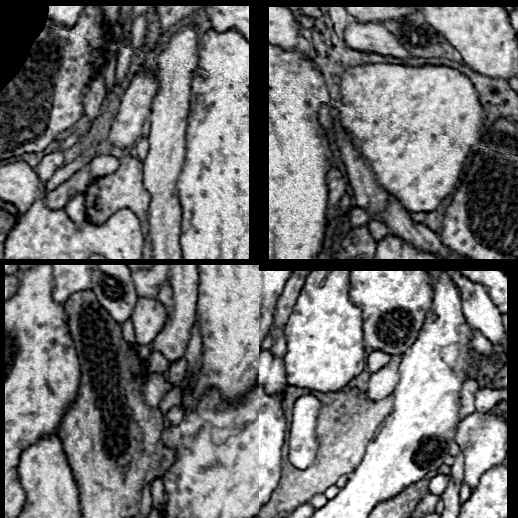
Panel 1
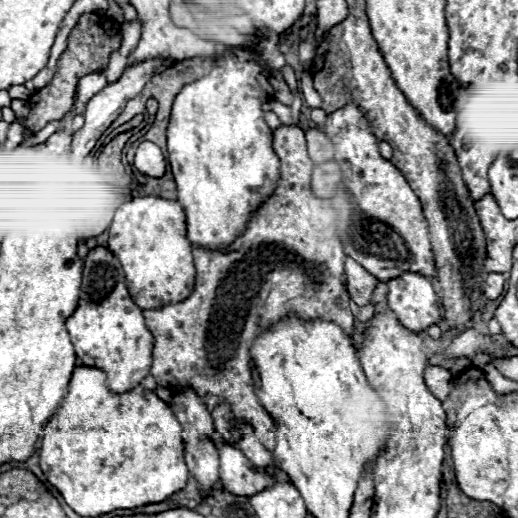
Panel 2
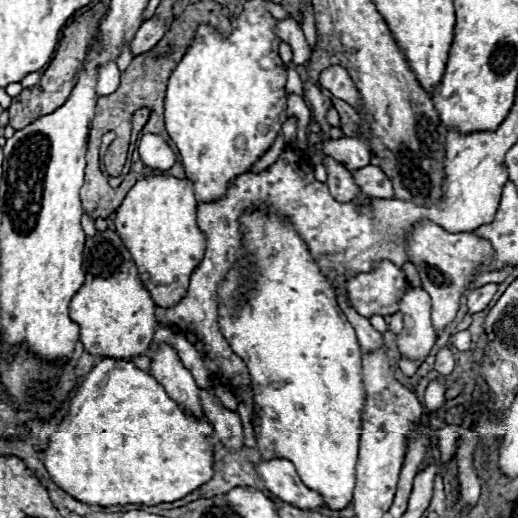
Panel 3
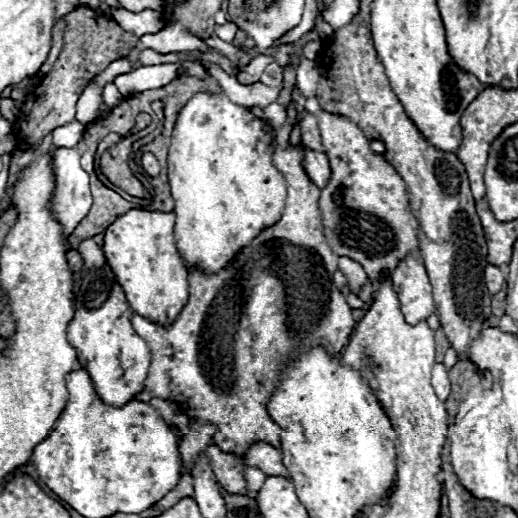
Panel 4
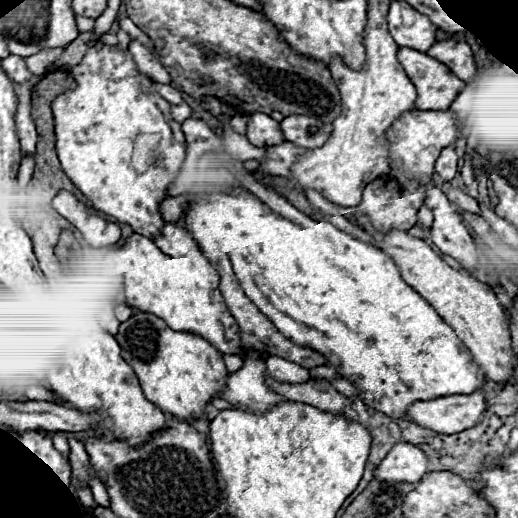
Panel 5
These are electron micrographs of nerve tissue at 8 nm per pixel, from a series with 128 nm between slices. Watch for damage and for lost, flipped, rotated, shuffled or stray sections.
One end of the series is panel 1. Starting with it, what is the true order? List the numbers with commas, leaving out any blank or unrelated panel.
1, 5, 3, 2, 4

